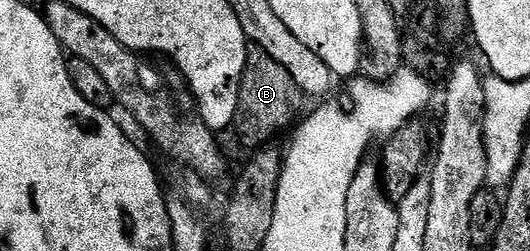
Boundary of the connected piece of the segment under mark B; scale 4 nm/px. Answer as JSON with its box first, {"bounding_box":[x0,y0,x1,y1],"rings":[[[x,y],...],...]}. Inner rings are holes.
{"bounding_box":[233,49,305,149],"rings":[[[258,49],[248,50],[245,69],[239,82],[239,100],[233,131],[236,131],[251,146],[251,149],[262,148],[270,144],[267,142],[274,135],[281,134],[287,126],[290,128],[300,118],[299,106],[303,102],[305,102],[304,93],[297,85],[297,81],[289,77],[285,65],[273,61],[269,53]]]}

